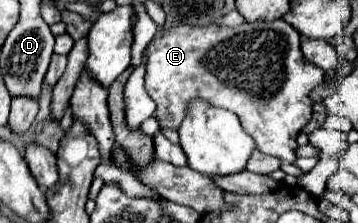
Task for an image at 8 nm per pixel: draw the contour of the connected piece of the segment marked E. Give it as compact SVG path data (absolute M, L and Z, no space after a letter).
M282 19L238 27L176 25L162 29L144 51L146 89L156 101L152 117L158 119L160 129L178 129L190 103L202 99L236 113L262 153L294 163L296 137L312 119L310 93L326 79L322 69L306 63L300 43L298 31Z

